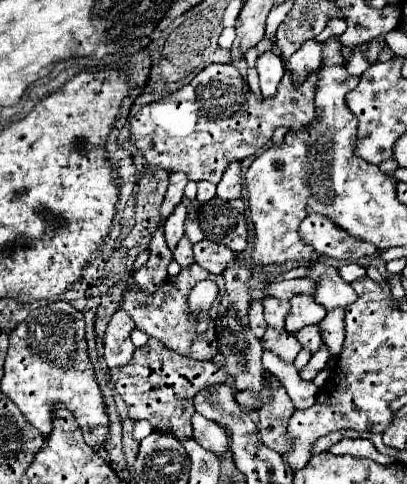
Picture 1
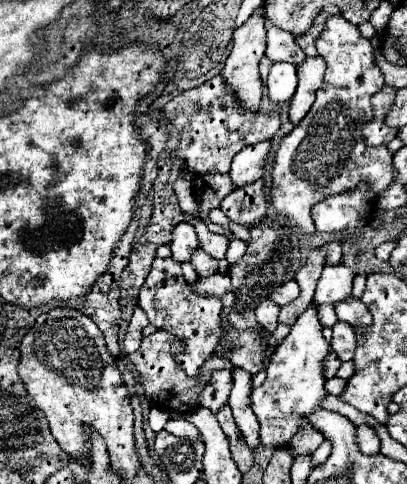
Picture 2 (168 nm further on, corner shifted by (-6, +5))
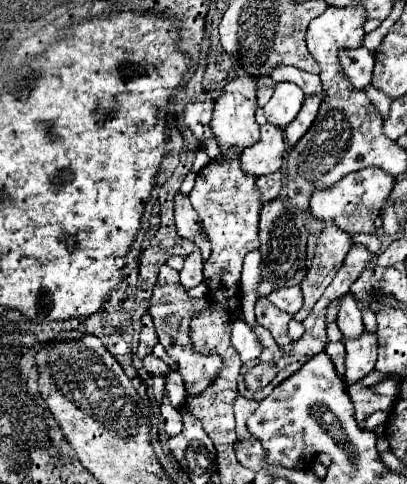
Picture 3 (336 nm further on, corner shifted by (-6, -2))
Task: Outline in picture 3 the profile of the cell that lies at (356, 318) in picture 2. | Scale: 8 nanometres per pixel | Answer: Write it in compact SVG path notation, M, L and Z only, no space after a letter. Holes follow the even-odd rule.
M366 331L358 339L346 341L346 373L344 373L346 387L362 381L368 373L374 371L376 347L378 337Z

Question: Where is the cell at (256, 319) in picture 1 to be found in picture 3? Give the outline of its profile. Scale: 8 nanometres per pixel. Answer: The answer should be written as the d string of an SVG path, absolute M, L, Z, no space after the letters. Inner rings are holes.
M260 297L260 299L256 301L256 321L274 335L276 343L282 347L284 353L290 353L290 351L292 351L292 343L294 343L294 341L288 337L288 321L290 321L290 319L292 319L292 317L290 317L288 313L280 311L280 309L278 309L276 305L272 305L266 297Z

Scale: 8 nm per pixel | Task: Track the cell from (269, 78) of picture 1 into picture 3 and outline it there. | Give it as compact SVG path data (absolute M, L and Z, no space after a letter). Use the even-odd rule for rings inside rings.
M278 83L272 99L264 105L264 115L268 123L286 127L296 119L300 107L304 105L304 93L294 83Z

